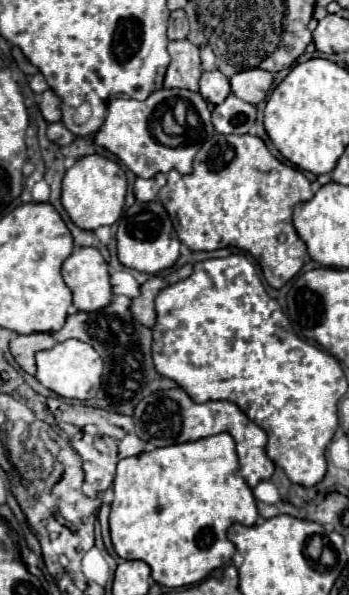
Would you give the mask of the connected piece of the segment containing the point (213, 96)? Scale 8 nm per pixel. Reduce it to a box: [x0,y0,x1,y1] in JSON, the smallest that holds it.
[199,69,231,105]

